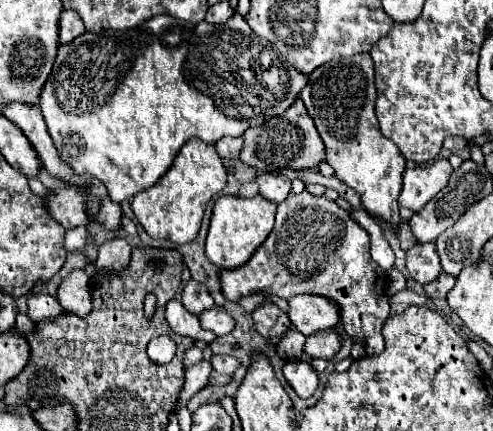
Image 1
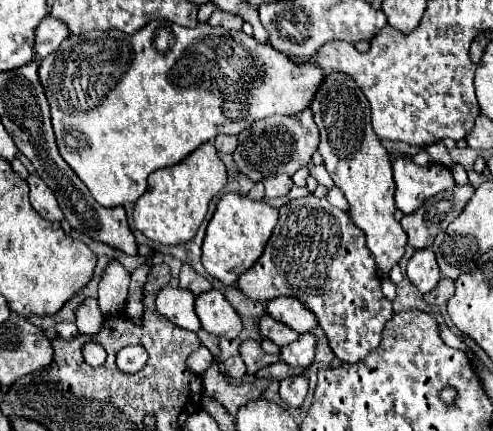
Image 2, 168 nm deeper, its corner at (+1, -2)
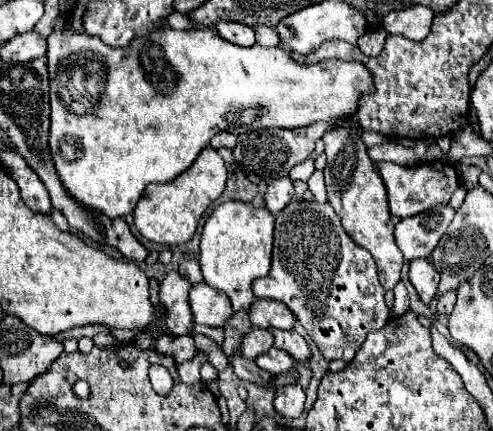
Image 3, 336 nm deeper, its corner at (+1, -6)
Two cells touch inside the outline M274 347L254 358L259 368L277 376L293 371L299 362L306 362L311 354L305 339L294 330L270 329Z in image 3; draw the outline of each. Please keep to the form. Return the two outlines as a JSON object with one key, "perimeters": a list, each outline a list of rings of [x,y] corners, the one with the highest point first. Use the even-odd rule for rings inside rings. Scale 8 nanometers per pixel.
{"perimeters":[[[[270,329],[270,331],[274,338],[274,348],[288,352],[298,363],[308,361],[311,354],[307,343],[305,342],[305,339],[303,339],[303,336],[295,329]]],[[[274,347],[269,348],[269,351],[265,352],[265,354],[254,358],[254,361],[259,368],[270,372],[270,374],[274,376],[293,371],[293,368],[298,364],[288,352]]]]}

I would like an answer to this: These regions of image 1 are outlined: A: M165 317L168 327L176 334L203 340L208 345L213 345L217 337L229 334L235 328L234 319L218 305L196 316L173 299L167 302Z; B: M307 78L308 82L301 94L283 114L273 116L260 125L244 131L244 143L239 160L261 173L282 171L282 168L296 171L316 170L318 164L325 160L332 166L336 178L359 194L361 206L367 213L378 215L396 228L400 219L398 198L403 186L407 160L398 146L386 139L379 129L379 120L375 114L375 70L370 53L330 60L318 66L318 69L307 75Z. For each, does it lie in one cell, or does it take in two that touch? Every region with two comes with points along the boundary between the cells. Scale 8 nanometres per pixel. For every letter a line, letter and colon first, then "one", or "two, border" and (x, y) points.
A: two, border (199, 316), (198, 321), (201, 326), (212, 331), (217, 336)
B: two, border (299, 97), (313, 121), (317, 134), (323, 141), (325, 159)

